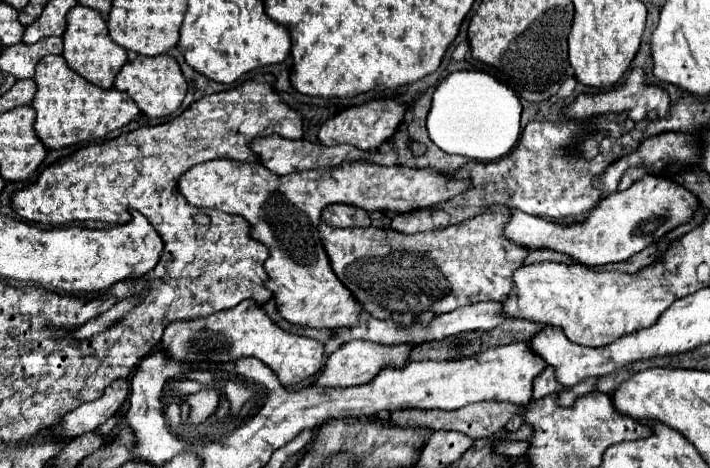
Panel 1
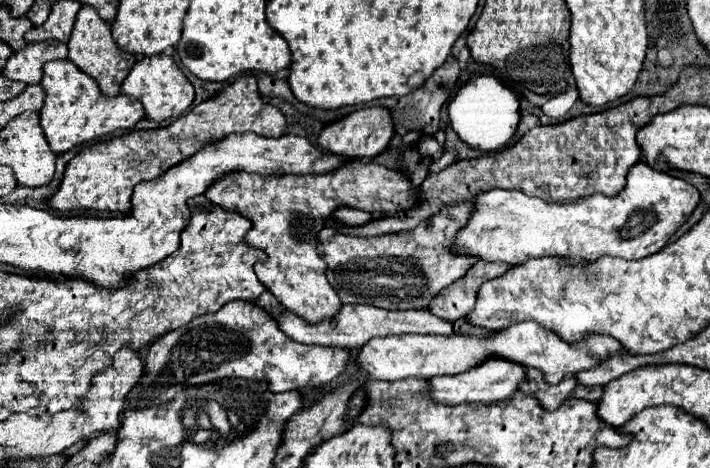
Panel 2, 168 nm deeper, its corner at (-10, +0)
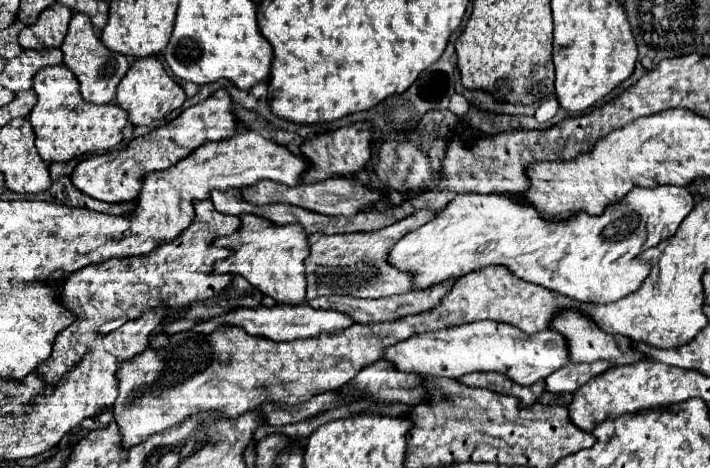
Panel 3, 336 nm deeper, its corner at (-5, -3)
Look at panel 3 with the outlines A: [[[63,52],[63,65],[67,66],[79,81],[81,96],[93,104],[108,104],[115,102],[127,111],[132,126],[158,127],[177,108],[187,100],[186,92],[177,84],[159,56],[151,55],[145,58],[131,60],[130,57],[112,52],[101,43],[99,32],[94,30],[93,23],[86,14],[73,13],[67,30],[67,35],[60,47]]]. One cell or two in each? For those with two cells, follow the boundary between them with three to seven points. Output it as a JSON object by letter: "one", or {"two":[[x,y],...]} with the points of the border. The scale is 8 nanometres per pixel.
{"A":{"two":[[131,60],[128,69],[116,85],[114,101]]}}

